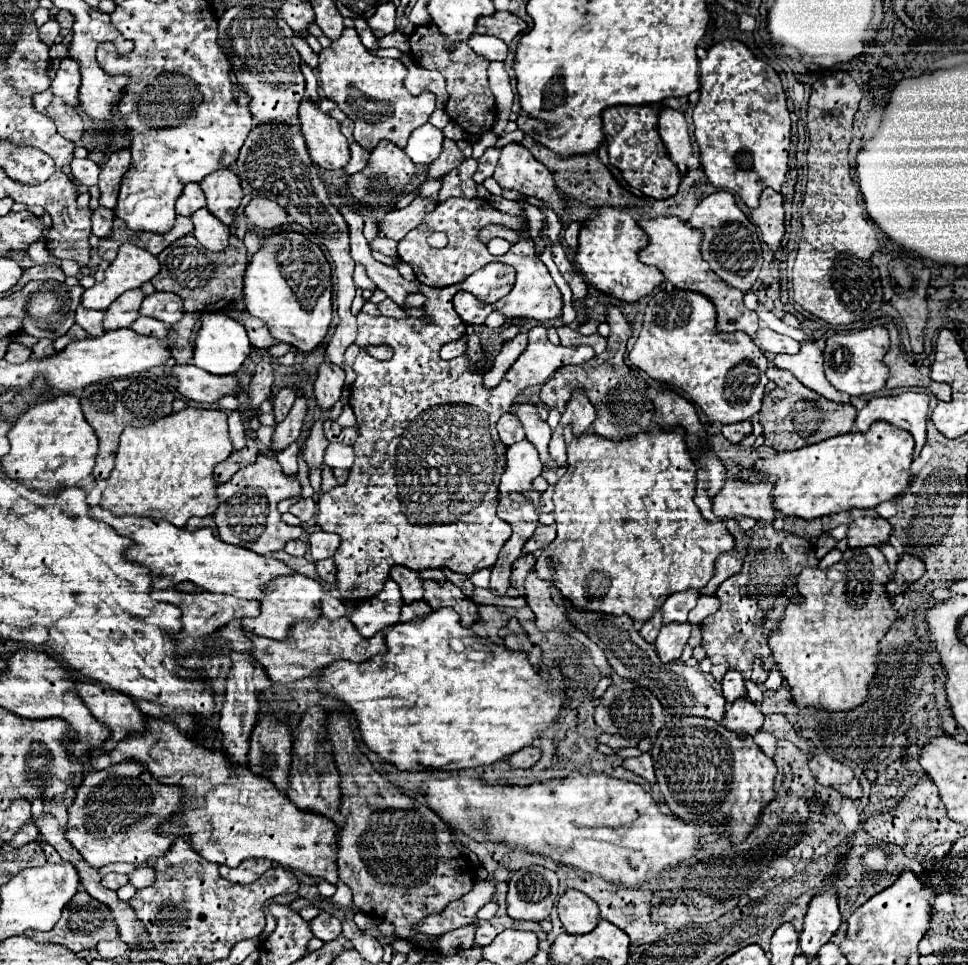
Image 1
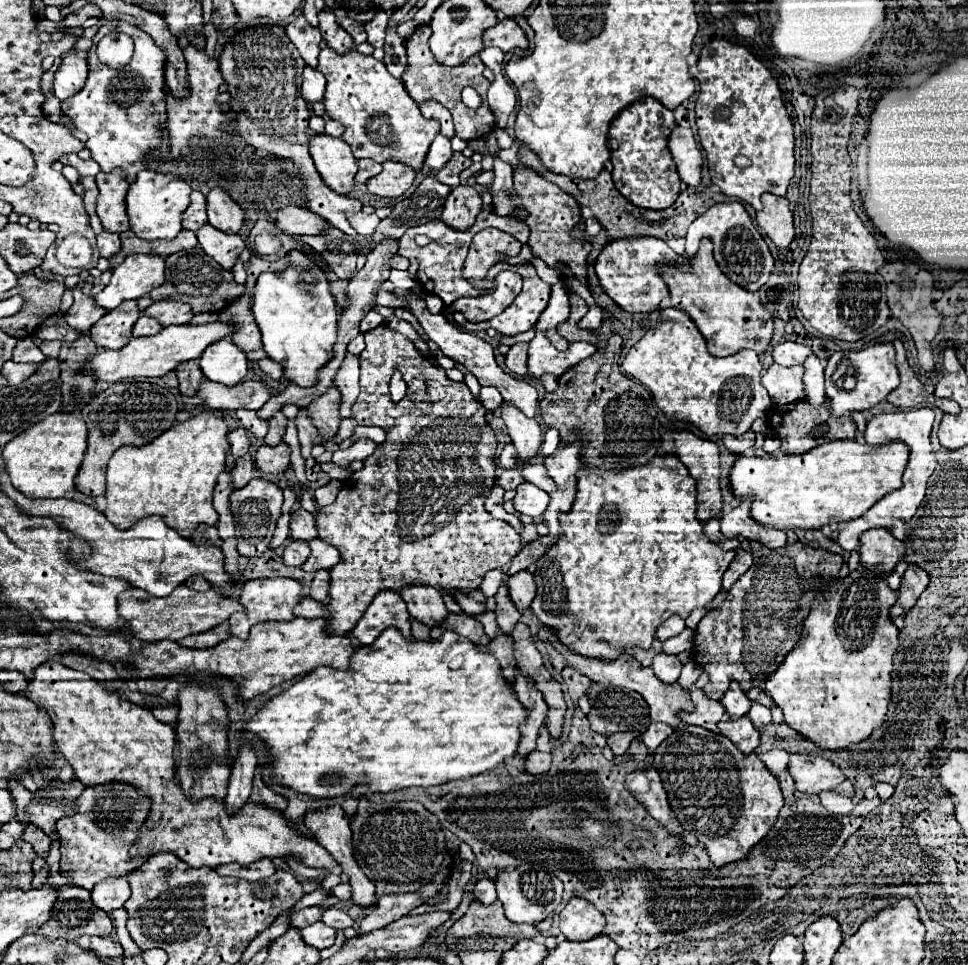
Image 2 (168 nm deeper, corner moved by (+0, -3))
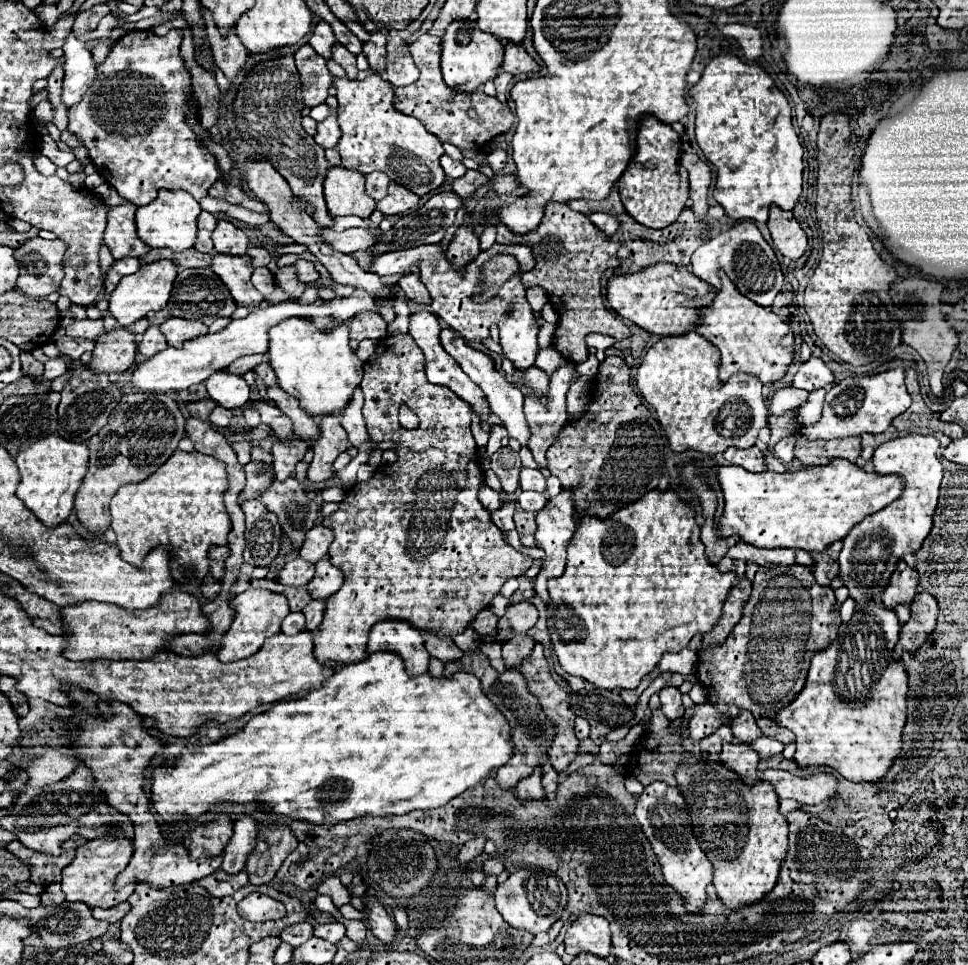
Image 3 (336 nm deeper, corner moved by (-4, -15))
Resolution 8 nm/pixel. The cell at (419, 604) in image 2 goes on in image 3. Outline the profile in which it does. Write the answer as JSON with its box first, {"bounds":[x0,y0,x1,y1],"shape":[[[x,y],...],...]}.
{"bounds":[423,631,463,663],"shape":[[[429,631],[423,633],[423,639],[425,639],[425,647],[427,647],[429,655],[443,661],[443,663],[459,661],[463,657],[463,651],[453,643],[453,639],[439,637],[439,635],[429,633]]]}

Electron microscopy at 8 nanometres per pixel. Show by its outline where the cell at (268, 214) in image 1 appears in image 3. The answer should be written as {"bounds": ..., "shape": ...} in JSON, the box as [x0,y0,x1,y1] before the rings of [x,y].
{"bounds":[321,229,379,253],"shape":[[[321,229],[321,237],[333,245],[341,253],[355,253],[359,249],[369,249],[379,241],[379,235],[371,233],[369,229],[347,229],[347,231],[333,231],[333,229]]]}

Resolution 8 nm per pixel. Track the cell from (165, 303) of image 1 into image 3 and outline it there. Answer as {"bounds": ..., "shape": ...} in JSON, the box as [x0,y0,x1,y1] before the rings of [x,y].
{"bounds":[161,319,209,347],"shape":[[[167,319],[161,327],[161,333],[167,337],[167,343],[171,347],[183,347],[185,341],[195,339],[199,335],[209,333],[207,325],[203,325],[201,321],[189,321],[189,319]]]}

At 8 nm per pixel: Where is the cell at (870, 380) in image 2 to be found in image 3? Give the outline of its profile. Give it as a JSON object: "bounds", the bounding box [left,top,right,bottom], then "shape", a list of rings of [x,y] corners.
{"bounds":[773,369,911,463],"shape":[[[891,369],[879,375],[871,375],[871,377],[849,377],[843,379],[839,383],[835,383],[823,401],[823,411],[821,411],[821,419],[809,427],[801,427],[795,435],[781,439],[775,447],[773,447],[773,455],[783,461],[789,463],[793,460],[793,447],[797,443],[797,437],[805,437],[809,441],[813,439],[841,439],[841,437],[855,437],[855,435],[863,435],[863,433],[885,433],[887,427],[891,425],[891,421],[905,413],[911,405],[911,397],[905,389],[903,383],[905,373],[901,369]]]}

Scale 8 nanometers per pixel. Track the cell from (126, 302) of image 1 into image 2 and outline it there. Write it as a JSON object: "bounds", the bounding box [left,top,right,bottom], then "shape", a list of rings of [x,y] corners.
{"bounds":[89,299,141,349],"shape":[[[127,299],[121,303],[121,307],[115,307],[113,311],[107,311],[89,331],[91,339],[97,347],[103,349],[119,349],[123,347],[129,337],[135,321],[141,317],[141,311],[137,307],[135,299]]]}

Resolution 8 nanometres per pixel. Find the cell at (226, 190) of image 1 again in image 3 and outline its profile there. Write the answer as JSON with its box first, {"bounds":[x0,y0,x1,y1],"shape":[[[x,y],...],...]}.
{"bounds":[213,219,249,255],"shape":[[[219,219],[215,231],[213,231],[213,245],[217,253],[225,253],[225,255],[245,255],[249,239],[247,235],[237,229],[233,223]]]}

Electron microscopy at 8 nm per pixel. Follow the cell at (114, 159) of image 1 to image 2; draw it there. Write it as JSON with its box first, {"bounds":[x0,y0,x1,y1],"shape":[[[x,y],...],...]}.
{"bounds":[97,169,129,233],"shape":[[[121,169],[111,173],[99,173],[97,177],[99,197],[97,197],[97,215],[105,231],[123,233],[129,229],[129,219],[125,213],[125,193],[129,183]]]}

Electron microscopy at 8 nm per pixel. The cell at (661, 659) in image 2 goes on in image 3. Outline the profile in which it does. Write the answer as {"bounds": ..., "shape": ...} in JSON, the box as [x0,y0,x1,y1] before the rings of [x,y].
{"bounds":[659,687,685,721],"shape":[[[665,687],[659,691],[661,697],[661,711],[669,721],[681,719],[685,715],[685,707],[681,703],[681,693],[677,687]]]}

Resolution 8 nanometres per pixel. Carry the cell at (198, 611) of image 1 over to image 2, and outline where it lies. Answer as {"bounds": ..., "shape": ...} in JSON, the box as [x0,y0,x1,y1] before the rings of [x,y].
{"bounds":[119,585,243,643],"shape":[[[179,585],[167,597],[153,597],[153,595],[147,595],[145,591],[133,587],[133,591],[125,591],[119,595],[119,615],[127,621],[125,633],[131,633],[147,643],[157,643],[163,639],[181,641],[183,637],[203,633],[203,631],[209,631],[209,629],[221,625],[237,611],[243,611],[241,603],[235,599],[229,599],[229,597],[221,597],[215,589],[197,593],[185,585]]]}

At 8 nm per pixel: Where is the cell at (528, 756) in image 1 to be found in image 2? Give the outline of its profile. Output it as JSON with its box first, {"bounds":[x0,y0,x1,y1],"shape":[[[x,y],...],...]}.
{"bounds":[523,751,551,773],"shape":[[[531,751],[525,761],[523,761],[523,767],[527,773],[545,773],[551,765],[551,755],[549,753],[541,753],[541,751]]]}

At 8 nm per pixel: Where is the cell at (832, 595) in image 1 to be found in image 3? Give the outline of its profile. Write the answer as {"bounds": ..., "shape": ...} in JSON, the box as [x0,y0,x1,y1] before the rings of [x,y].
{"bounds":[775,603,907,783],"shape":[[[869,603],[863,613],[855,613],[851,623],[839,627],[837,639],[811,659],[809,677],[803,691],[793,703],[783,707],[775,723],[791,729],[797,735],[795,763],[799,767],[827,765],[849,781],[879,783],[901,751],[903,727],[907,723],[907,673],[903,661],[893,659],[893,647],[899,639],[901,623],[895,611],[879,603]]]}

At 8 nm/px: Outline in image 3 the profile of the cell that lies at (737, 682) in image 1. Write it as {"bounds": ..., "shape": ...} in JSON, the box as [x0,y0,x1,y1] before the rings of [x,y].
{"bounds":[731,711,763,745],"shape":[[[741,711],[741,715],[733,719],[731,729],[733,729],[735,739],[737,739],[739,743],[747,743],[747,745],[753,743],[755,739],[759,739],[759,737],[763,735],[761,729],[759,729],[757,723],[755,723],[755,717],[753,717],[749,711]]]}

